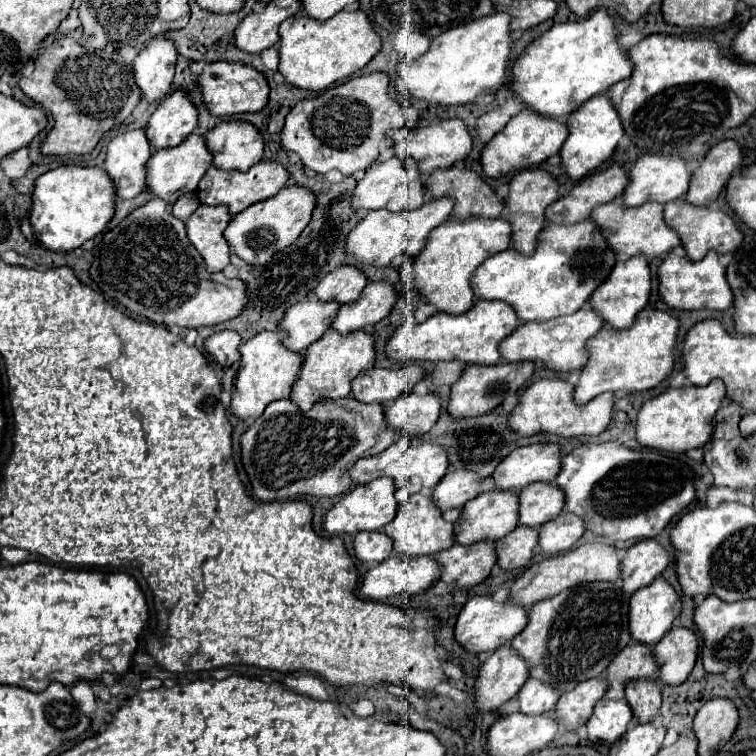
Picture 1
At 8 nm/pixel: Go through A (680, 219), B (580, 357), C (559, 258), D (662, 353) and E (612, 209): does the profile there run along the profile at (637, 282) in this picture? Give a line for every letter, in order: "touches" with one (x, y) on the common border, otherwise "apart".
A: apart
B: touches (599, 312)
C: touches (603, 281)
D: touches (627, 326)
E: touches (636, 255)

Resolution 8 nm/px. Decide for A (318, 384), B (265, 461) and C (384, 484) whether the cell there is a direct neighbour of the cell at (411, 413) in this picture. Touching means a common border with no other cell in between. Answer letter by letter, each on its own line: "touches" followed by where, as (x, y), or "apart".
A: apart
B: touches (385, 416)
C: apart

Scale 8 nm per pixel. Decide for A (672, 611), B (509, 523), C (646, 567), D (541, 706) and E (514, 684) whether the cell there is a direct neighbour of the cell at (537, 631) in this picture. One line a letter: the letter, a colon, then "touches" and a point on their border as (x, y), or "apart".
A: touches (628, 619)
B: apart
C: touches (623, 589)
D: touches (547, 682)
E: touches (522, 657)

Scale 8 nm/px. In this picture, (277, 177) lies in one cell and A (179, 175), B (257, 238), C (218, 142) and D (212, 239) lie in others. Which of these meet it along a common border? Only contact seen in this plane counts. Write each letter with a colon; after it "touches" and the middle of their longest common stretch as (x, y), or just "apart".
A: touches (202, 176)
B: touches (260, 201)
C: touches (237, 169)
D: touches (217, 205)

